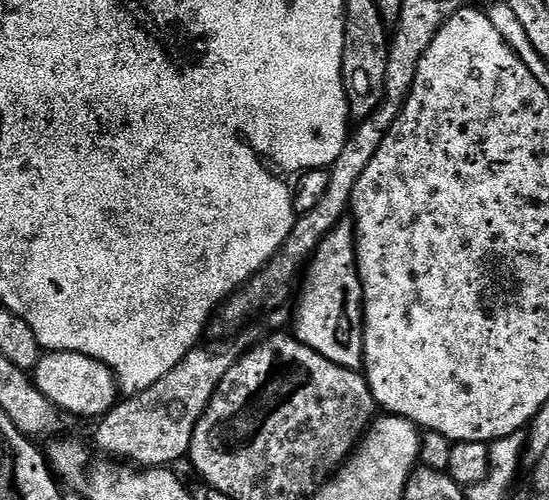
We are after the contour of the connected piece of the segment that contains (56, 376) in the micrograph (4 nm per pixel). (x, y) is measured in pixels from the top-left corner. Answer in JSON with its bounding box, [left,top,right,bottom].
[32,351,120,418]

